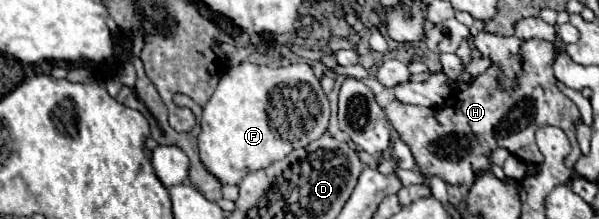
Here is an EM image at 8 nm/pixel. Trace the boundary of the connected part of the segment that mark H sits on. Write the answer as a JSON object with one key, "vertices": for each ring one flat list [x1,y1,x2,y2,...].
{"vertices":[[530,39,522,43,520,55,524,55,524,71,520,71,520,79,516,79,516,87,512,87,512,91,500,91,500,67,490,65,464,89,456,89,440,109,402,105,400,101,392,101,384,107,384,113,388,115,394,131,404,143,408,143,420,173,426,177,436,175,456,187,470,187,480,171,490,169,492,151,498,147,508,149,524,163,540,165,544,155,534,141,534,133,540,125,556,125,568,135,572,151,564,163,574,167,582,155,574,131,580,113,578,107,554,85,556,79,552,65,556,49,550,41]]}

